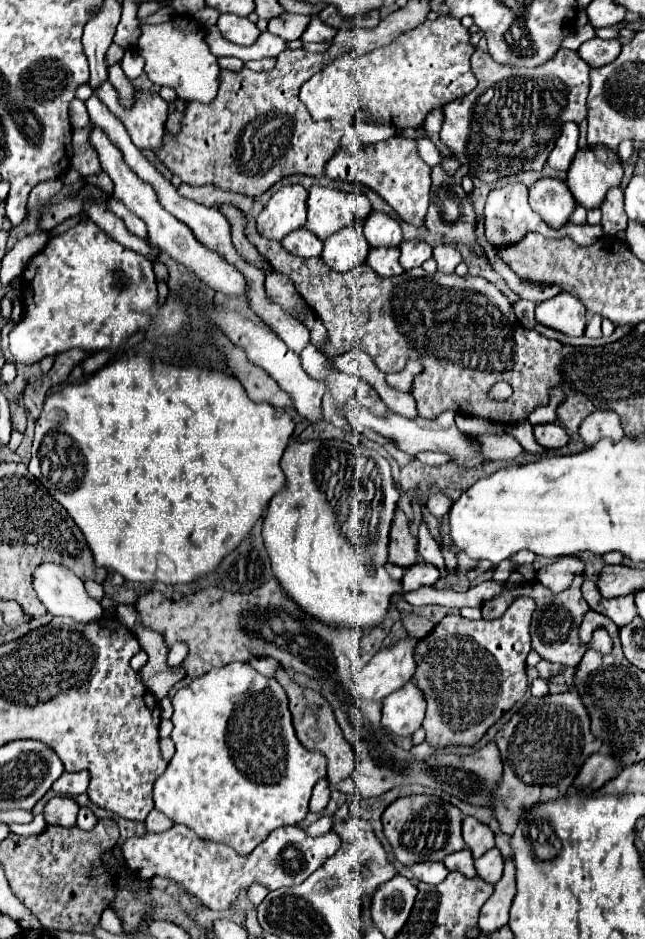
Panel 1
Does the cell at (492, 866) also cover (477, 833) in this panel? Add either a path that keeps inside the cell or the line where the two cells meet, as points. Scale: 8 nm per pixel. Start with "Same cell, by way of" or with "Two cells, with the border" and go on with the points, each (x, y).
Two cells, with the border (474, 860), (477, 860), (479, 857), (481, 857), (481, 855), (484, 855), (485, 853), (487, 853), (487, 851), (490, 851), (495, 846)

